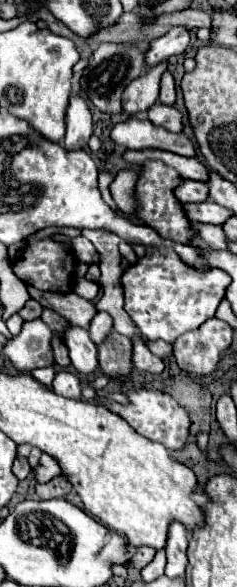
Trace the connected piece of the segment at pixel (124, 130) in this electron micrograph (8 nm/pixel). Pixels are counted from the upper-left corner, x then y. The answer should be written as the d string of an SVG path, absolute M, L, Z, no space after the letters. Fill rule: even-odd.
M129 118L111 130L111 140L129 150L157 148L181 156L195 156L195 146L185 134L173 134L153 126L147 118Z

